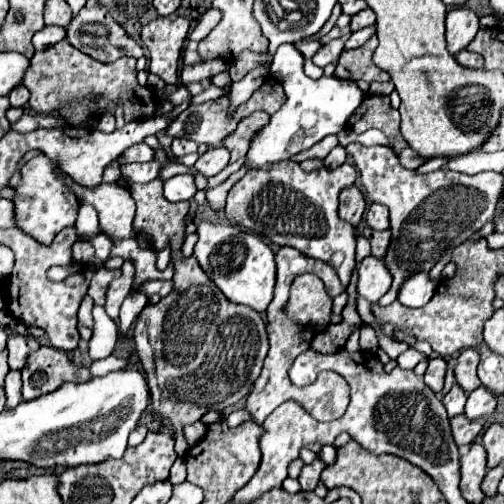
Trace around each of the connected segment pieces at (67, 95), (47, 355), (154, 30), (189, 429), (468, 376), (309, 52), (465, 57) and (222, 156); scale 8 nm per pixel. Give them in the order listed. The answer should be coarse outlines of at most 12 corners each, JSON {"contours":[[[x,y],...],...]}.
{"contours":[[[62,40],[36,52],[22,84],[38,114],[122,104],[152,118],[156,98],[134,58],[102,64]],[[42,346],[22,368],[22,398],[54,392],[64,382],[88,382],[86,366]],[[158,16],[142,28],[148,70],[178,80],[178,60],[190,22]],[[201,421],[186,425],[183,433],[190,447],[200,442],[207,432]],[[462,350],[454,370],[464,392],[480,386],[476,376],[478,352]],[[298,40],[296,48],[308,60],[322,44],[318,40]],[[462,50],[456,62],[466,68],[482,68],[484,58]],[[224,146],[204,152],[194,166],[210,178],[228,166]]]}

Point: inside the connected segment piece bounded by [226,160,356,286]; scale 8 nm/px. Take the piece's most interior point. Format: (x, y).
(290, 207)

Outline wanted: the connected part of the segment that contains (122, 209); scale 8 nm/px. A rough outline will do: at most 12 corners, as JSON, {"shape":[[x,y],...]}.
{"shape":[[114,182],[96,190],[76,186],[80,202],[98,210],[100,226],[132,238],[136,206],[128,188]]}

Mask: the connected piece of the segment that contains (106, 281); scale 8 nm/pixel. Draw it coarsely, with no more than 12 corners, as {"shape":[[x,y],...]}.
{"shape":[[105,266],[94,274],[88,295],[104,306],[106,290],[121,269]]}

